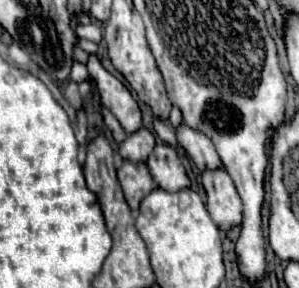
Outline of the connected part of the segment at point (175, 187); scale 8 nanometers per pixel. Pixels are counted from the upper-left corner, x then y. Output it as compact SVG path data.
M157 144L147 160L147 166L155 184L167 192L179 192L189 186L185 168L175 148L171 148L169 144Z

